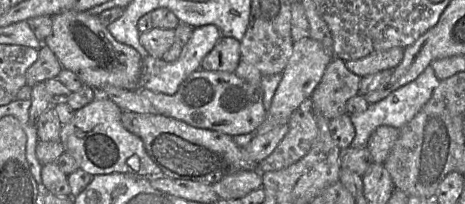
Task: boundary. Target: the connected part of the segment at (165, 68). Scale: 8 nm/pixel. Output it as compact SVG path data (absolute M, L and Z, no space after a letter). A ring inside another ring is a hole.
M215 25L193 28L191 38L185 44L179 58L166 62L162 58L147 55L142 60L142 74L138 88L172 95L181 83L194 71L201 69L203 58L222 37Z

